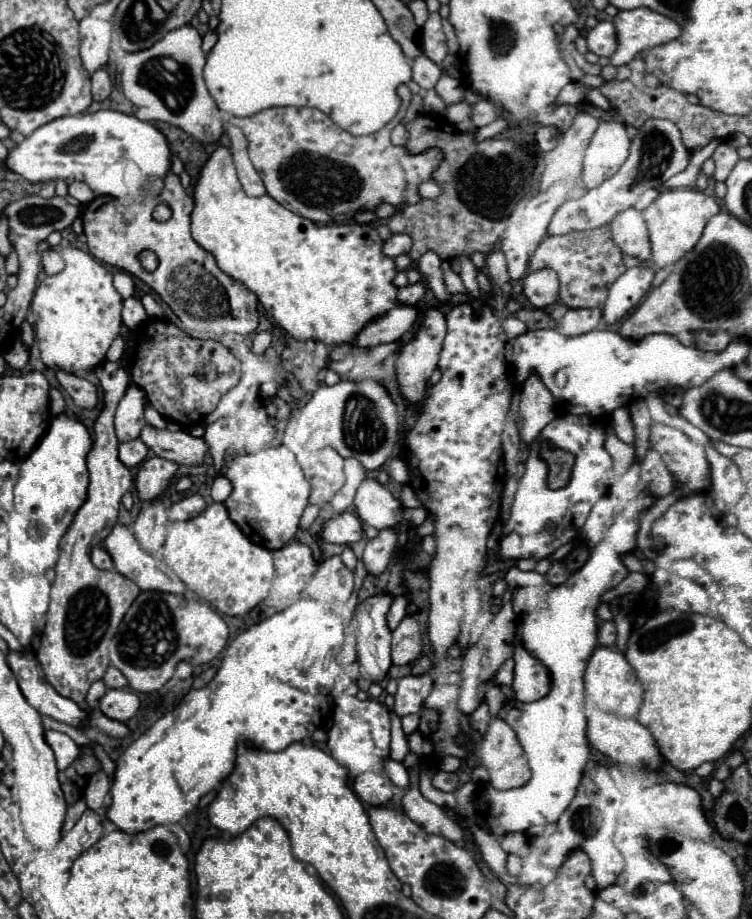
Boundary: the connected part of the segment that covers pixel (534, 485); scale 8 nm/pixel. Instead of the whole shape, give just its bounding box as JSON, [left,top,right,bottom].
[496,416,612,560]

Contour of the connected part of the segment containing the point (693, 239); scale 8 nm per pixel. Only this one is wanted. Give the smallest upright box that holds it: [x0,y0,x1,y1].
[644,188,720,268]

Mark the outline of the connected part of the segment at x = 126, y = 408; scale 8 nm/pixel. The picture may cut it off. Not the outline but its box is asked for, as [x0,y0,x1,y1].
[114,385,146,442]

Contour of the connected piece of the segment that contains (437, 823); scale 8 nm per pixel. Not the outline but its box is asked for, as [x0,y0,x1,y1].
[402,786,464,846]

